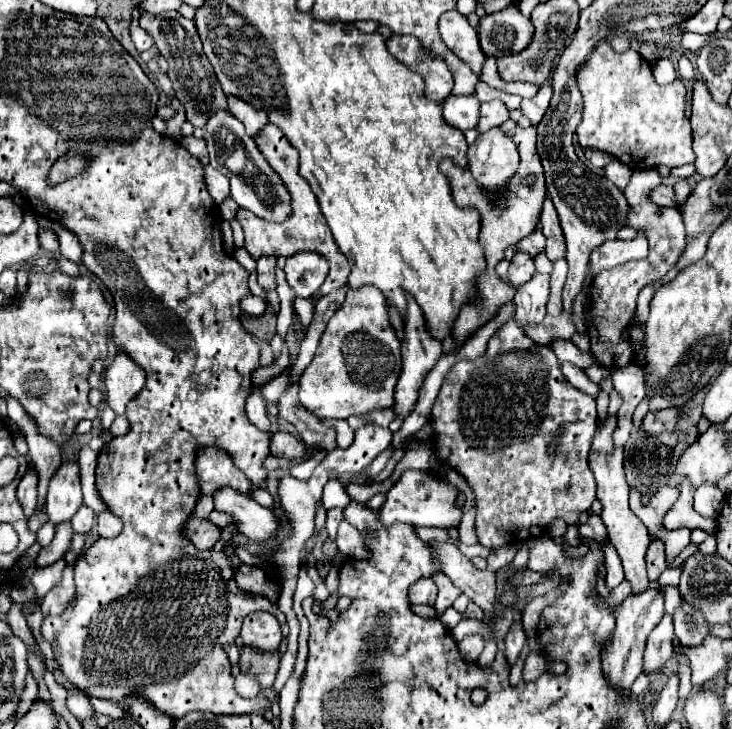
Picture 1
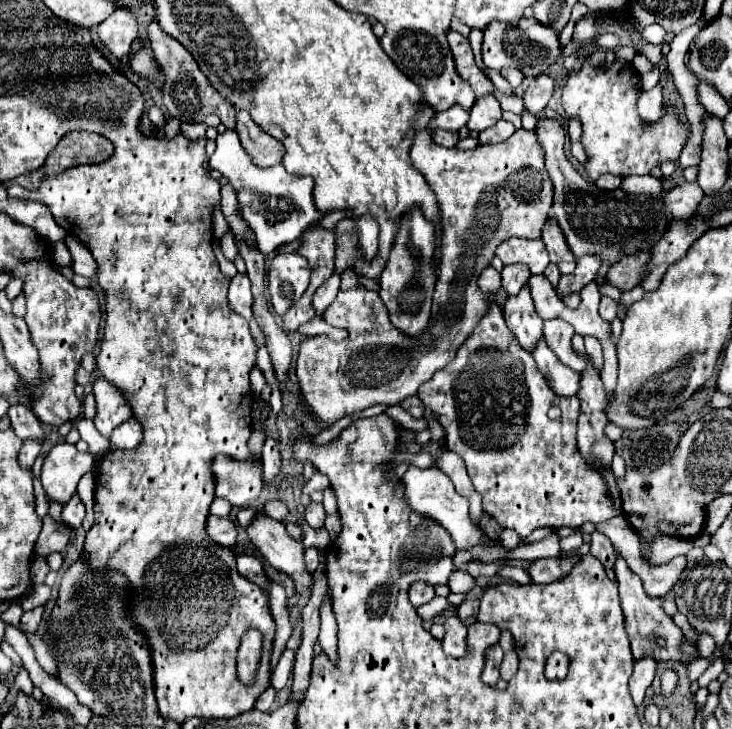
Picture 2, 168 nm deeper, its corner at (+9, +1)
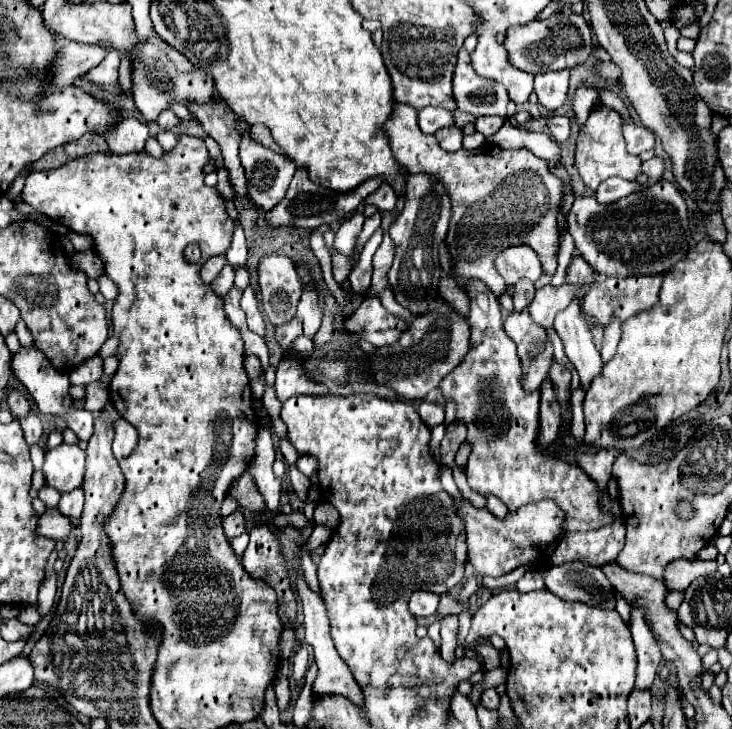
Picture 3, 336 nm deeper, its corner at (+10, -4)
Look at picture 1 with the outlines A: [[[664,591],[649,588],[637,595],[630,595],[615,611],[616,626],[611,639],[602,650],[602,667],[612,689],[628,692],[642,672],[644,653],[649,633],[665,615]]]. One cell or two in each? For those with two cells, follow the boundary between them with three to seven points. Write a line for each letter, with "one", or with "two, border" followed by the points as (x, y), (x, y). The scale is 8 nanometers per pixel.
A: one

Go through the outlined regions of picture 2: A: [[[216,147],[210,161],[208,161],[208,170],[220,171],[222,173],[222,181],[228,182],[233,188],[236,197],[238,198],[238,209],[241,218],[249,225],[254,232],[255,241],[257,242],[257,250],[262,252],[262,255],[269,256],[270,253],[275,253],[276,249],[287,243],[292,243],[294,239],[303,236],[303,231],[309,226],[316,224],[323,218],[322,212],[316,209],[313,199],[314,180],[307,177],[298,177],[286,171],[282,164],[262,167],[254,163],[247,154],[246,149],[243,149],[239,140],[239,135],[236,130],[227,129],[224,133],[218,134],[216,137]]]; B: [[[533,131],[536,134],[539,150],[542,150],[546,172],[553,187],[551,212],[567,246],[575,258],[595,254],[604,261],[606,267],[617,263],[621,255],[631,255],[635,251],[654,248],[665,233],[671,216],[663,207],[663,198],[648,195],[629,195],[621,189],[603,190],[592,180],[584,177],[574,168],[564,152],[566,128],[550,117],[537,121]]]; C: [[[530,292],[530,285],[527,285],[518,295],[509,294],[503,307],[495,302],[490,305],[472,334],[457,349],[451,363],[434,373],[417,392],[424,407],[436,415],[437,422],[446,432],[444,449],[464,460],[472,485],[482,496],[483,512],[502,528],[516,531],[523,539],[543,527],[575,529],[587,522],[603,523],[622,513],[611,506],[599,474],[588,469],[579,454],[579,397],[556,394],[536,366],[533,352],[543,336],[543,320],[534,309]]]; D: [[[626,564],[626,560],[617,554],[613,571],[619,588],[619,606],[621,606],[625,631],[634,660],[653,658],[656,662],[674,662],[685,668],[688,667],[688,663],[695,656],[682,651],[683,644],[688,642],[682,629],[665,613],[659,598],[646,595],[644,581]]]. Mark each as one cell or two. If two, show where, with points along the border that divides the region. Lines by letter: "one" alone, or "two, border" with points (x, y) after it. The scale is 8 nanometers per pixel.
A: one
B: one
C: two, border (502, 307), (502, 317), (505, 325), (517, 341), (532, 352)
D: one

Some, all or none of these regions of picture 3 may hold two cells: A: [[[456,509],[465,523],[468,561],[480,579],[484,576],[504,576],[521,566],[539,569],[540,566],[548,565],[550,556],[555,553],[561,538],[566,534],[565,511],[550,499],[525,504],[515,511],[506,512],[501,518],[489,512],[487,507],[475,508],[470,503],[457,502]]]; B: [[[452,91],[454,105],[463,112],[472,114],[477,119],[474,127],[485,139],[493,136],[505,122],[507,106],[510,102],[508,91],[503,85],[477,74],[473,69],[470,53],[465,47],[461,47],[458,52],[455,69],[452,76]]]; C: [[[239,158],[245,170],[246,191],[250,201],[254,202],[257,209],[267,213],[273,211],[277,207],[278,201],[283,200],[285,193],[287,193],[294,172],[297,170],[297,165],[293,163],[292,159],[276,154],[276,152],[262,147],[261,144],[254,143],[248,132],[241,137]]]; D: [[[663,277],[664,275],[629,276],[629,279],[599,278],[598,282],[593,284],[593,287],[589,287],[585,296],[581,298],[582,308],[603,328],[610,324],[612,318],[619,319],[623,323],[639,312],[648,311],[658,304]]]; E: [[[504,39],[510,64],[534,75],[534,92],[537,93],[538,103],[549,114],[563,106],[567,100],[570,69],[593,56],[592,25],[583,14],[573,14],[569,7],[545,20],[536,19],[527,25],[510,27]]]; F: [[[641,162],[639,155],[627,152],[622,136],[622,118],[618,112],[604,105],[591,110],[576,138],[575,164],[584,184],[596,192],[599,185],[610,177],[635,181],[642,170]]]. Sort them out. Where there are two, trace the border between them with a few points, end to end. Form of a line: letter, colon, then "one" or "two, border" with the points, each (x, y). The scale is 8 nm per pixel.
A: one
B: two, border (476, 117), (488, 114), (501, 115), (503, 117)
C: one
D: one
E: two, border (569, 69), (540, 71), (534, 75)
F: one

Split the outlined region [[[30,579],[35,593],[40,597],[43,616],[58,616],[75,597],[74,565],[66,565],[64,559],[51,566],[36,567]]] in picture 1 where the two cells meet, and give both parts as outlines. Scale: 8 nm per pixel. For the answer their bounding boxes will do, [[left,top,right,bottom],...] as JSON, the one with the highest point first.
[[30,559,66,598],[40,565,75,616]]

